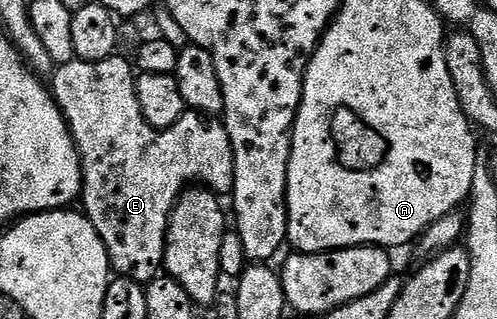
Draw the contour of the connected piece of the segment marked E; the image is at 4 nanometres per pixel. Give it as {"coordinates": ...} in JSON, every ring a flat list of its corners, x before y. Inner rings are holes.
{"coordinates":[[107,60,104,62,80,62,72,61,59,65,52,75,52,93,54,102,66,118,66,123,70,126,70,134,74,138,74,143,78,149,78,158,82,162,82,197,80,199,81,209,87,218,96,228,100,240,104,240,104,248,110,257,110,264,115,275,131,278,134,282,149,284,159,277,166,261,166,229,170,223,170,214,174,211,174,205,178,203,178,197,183,190,191,184,201,184,205,189,214,191,219,196,229,195,234,188,234,157,232,156,232,144,228,140,228,132,225,125,217,117,203,116,197,112,187,112,176,124,172,124,167,130,154,130,144,120,140,112,140,100,136,96,136,70,129,61,118,60,114,62]]}

